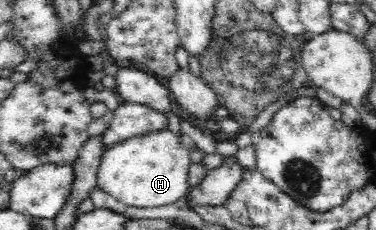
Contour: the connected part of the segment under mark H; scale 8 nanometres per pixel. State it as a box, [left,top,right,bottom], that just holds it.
[96,130,190,207]

